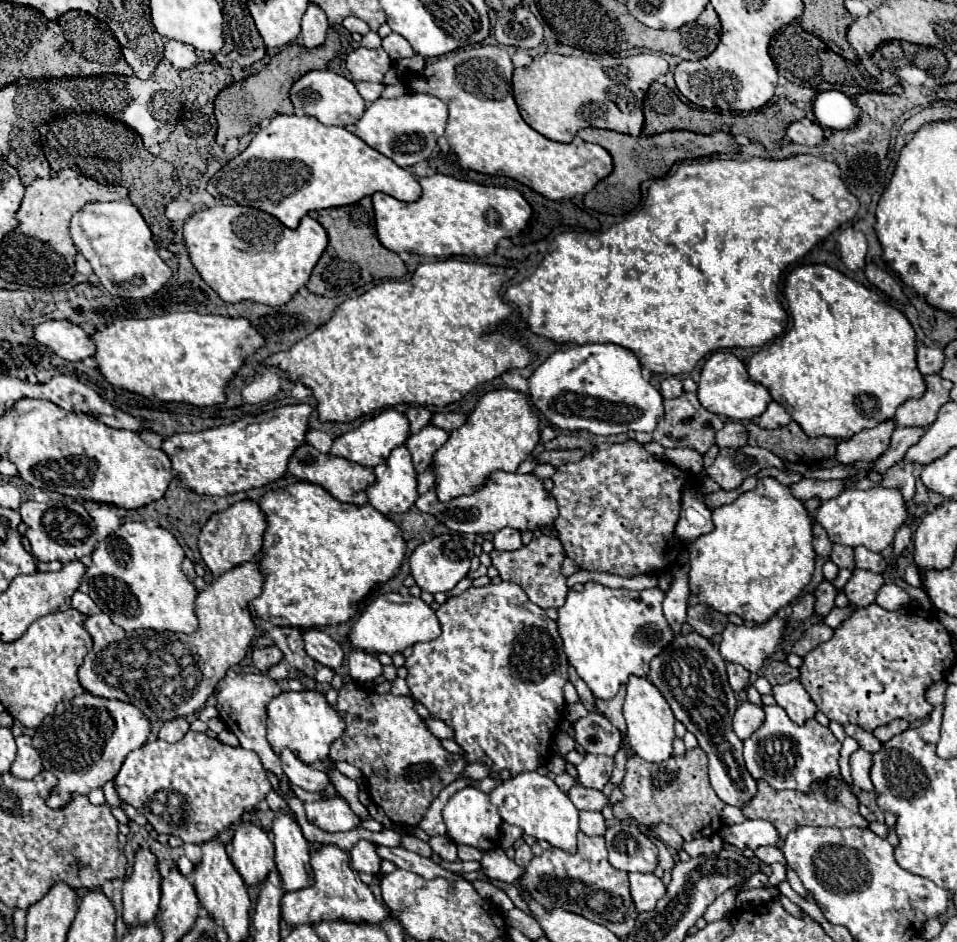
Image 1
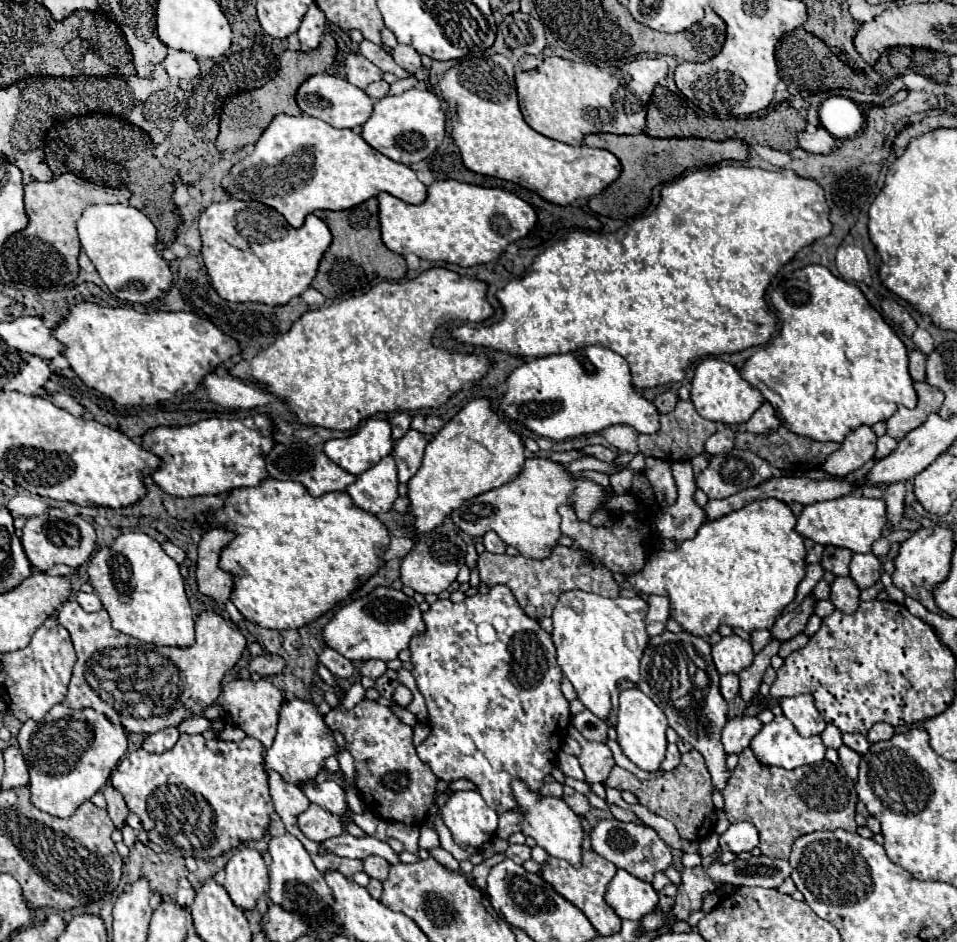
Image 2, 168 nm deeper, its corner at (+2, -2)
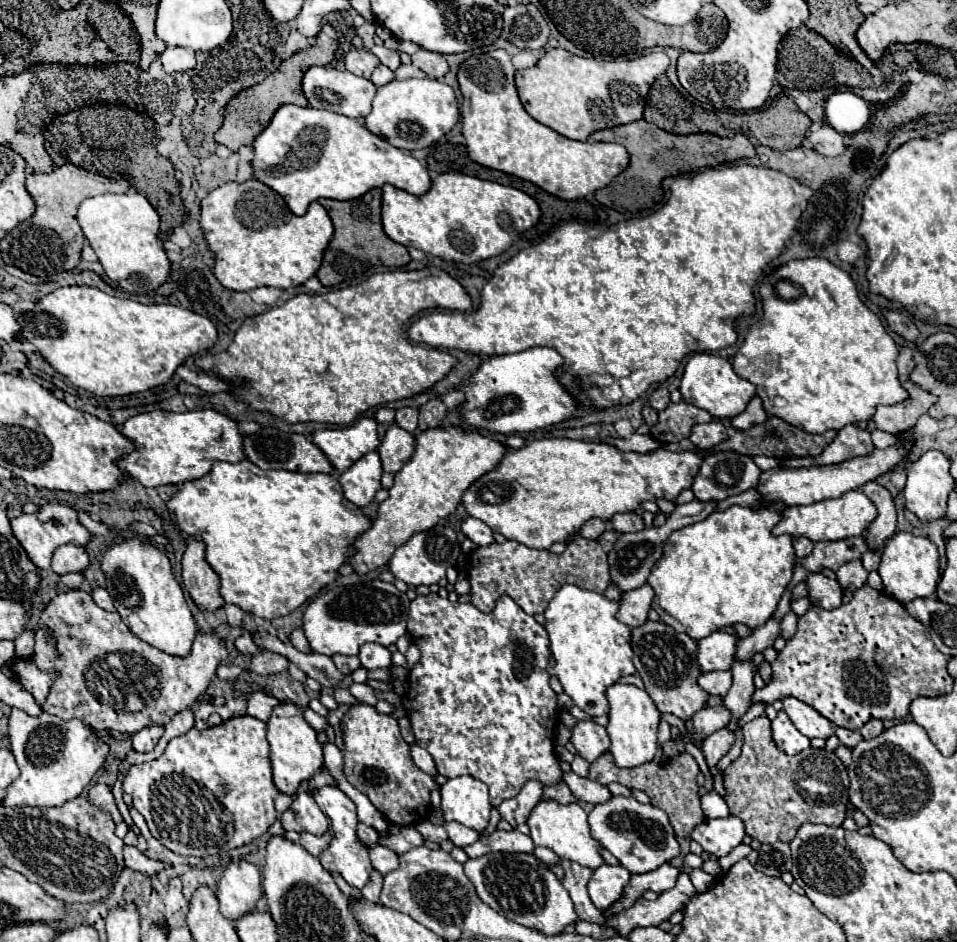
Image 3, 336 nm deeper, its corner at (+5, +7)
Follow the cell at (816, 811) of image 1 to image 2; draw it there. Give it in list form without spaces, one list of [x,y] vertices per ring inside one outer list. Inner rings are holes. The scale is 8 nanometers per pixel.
[[[747,748],[739,756],[739,764],[735,766],[733,776],[729,778],[729,782],[723,790],[723,798],[725,798],[727,820],[731,824],[737,824],[737,822],[755,824],[759,830],[759,838],[761,838],[759,848],[765,856],[771,856],[771,858],[787,860],[793,840],[803,834],[809,834],[809,832],[837,830],[837,828],[843,828],[847,832],[857,830],[855,806],[857,806],[859,798],[855,792],[855,784],[851,778],[847,778],[847,774],[841,766],[835,766],[829,760],[817,762],[817,764],[809,766],[809,770],[799,770],[799,772],[797,770],[783,770],[783,768],[765,768],[755,760],[751,750]]]

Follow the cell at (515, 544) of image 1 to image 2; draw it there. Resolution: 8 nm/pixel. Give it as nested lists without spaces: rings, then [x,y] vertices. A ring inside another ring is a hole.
[[[487,532],[483,536],[483,544],[485,544],[485,550],[493,552],[493,554],[505,554],[505,550],[507,550],[507,544],[495,532]]]

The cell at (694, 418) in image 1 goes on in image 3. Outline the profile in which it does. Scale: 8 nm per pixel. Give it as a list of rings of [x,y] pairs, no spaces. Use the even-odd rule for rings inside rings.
[[[670,403],[668,409],[658,413],[658,425],[650,429],[650,435],[660,443],[678,443],[690,437],[690,429],[698,423],[710,423],[712,415],[690,405],[690,403]]]

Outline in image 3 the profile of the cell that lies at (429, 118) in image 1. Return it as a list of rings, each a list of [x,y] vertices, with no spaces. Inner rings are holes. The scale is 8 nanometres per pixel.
[[[394,79],[388,85],[378,87],[372,101],[372,113],[366,117],[366,127],[374,135],[386,139],[390,145],[412,151],[436,143],[458,123],[458,117],[458,101],[450,85],[436,79]]]

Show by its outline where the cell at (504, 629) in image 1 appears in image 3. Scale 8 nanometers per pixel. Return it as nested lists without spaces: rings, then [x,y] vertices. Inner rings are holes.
[[[430,593],[426,597],[416,597],[410,603],[410,617],[408,617],[408,633],[412,637],[412,641],[420,647],[422,659],[410,669],[408,675],[408,683],[406,683],[406,693],[402,695],[402,705],[410,717],[412,723],[412,731],[416,735],[416,743],[420,747],[424,747],[434,763],[440,775],[444,777],[458,777],[458,775],[472,775],[476,779],[480,779],[482,783],[488,785],[490,791],[490,803],[494,807],[498,807],[504,799],[516,797],[520,793],[520,789],[524,787],[526,781],[536,779],[542,785],[556,785],[562,781],[562,769],[560,769],[560,761],[554,755],[554,725],[558,719],[558,705],[556,705],[556,693],[550,689],[548,681],[550,681],[550,673],[548,673],[548,659],[550,659],[550,641],[548,641],[548,633],[546,629],[536,623],[536,619],[528,613],[522,611],[522,607],[518,607],[510,597],[500,597],[496,607],[490,613],[482,613],[478,611],[472,603],[450,603],[448,599],[442,599],[438,593]]]

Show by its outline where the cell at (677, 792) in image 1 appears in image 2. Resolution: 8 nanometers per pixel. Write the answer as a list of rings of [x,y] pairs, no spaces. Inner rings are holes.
[[[691,750],[681,756],[681,764],[673,772],[665,772],[659,778],[653,780],[641,780],[629,770],[623,770],[619,766],[613,766],[609,778],[605,780],[605,786],[617,788],[617,790],[629,790],[637,796],[639,804],[643,804],[647,810],[651,810],[657,816],[667,818],[675,824],[677,832],[685,840],[701,840],[707,838],[713,832],[713,784],[707,772],[707,766],[703,762],[703,756],[697,750]]]

